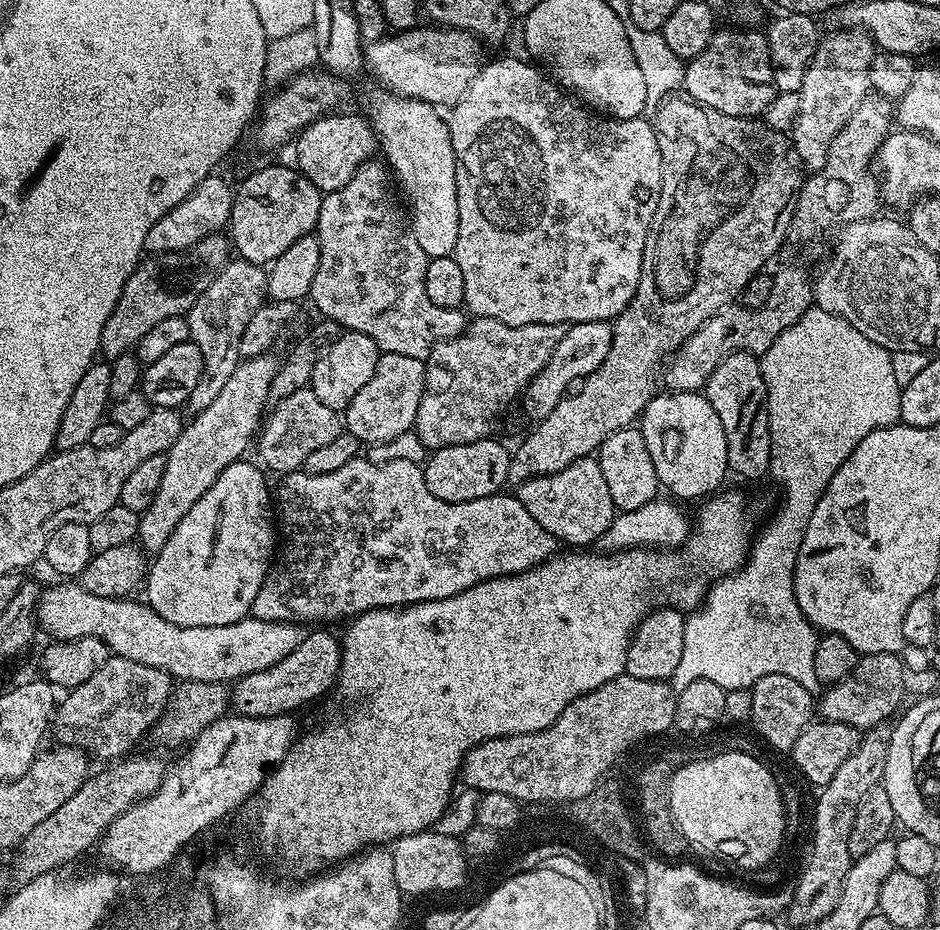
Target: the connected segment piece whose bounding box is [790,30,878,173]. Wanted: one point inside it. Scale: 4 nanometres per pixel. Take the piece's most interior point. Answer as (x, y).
(836, 83)

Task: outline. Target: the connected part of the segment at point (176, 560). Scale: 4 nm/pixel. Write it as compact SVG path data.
M238 459L218 474L214 486L210 486L210 490L206 490L206 494L190 506L186 518L174 526L174 534L170 534L166 546L155 553L153 560L156 561L153 564L151 561L147 569L146 603L166 618L166 622L174 622L178 626L230 626L245 619L252 611L254 598L258 598L258 590L274 559L278 532L273 517L272 520L268 517L268 508L264 505L270 500L270 484L268 488L264 481L265 473L255 463L247 464L246 461Z

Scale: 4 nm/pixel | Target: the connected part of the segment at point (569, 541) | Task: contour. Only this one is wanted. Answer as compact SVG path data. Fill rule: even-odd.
M595 455L578 458L570 462L570 466L549 476L527 480L519 485L518 495L522 506L526 506L527 512L534 517L534 522L564 546L595 545L618 515L614 498L610 498L606 478L602 475L602 466Z

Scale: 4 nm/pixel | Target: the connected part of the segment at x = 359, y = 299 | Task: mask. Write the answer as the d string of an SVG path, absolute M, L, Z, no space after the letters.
M373 158L367 160L362 166L358 166L354 178L350 178L350 182L346 182L346 186L327 193L321 199L320 213L318 214L314 235L316 241L320 243L320 253L318 254L318 274L314 274L310 301L312 300L313 306L320 311L319 315L323 319L333 320L335 324L340 325L341 329L366 334L366 338L374 338L374 342L379 346L381 353L406 354L409 358L418 358L419 360L424 360L432 352L434 345L441 344L443 340L449 340L464 331L466 316L460 308L434 306L434 302L430 302L430 297L426 294L426 266L430 257L424 253L422 246L418 246L418 238L414 238L412 233L409 213L394 187L393 177L390 175L389 169L379 159Z

